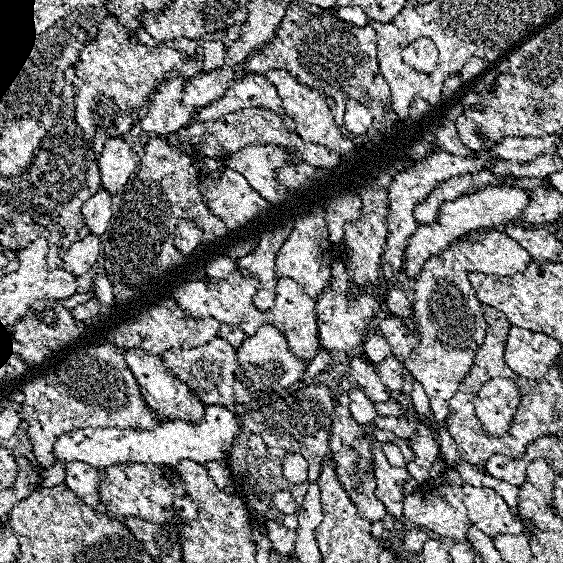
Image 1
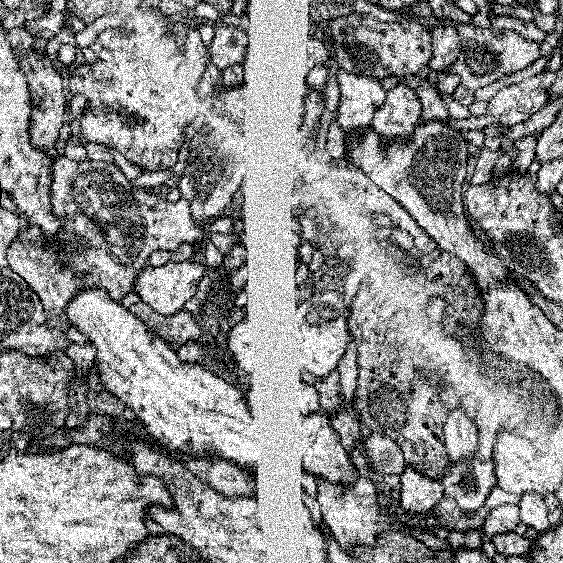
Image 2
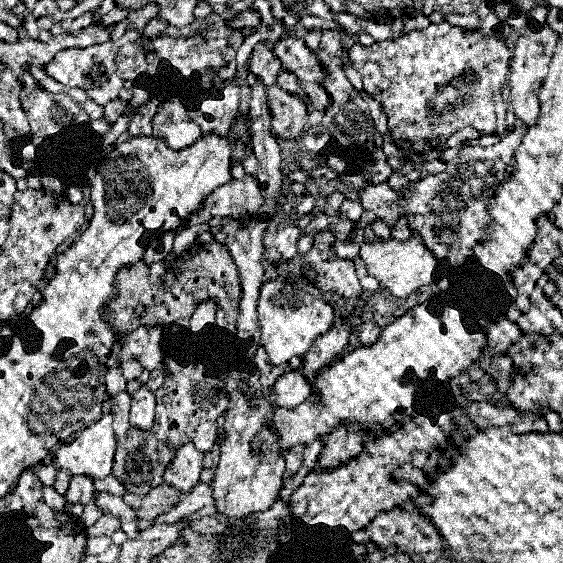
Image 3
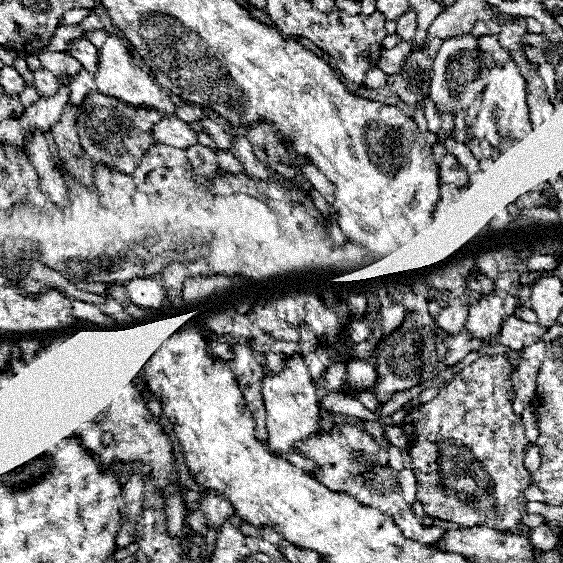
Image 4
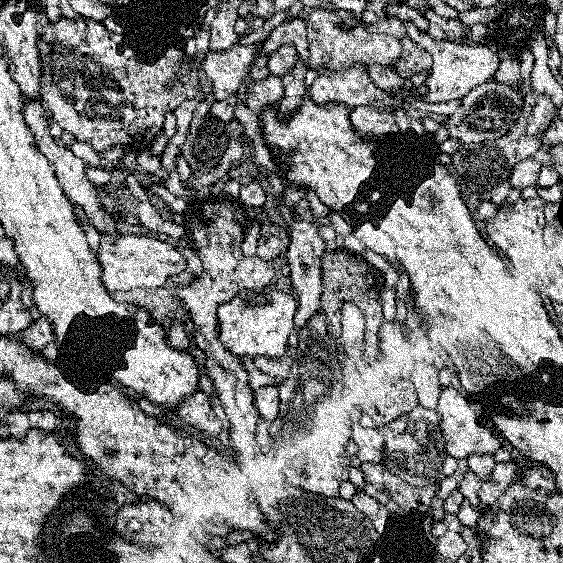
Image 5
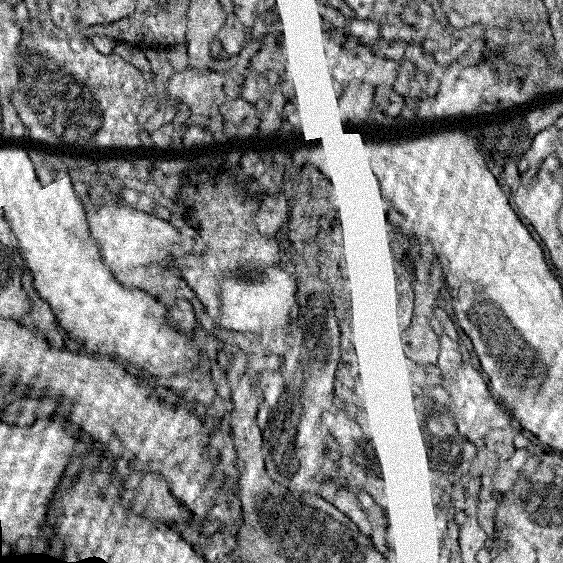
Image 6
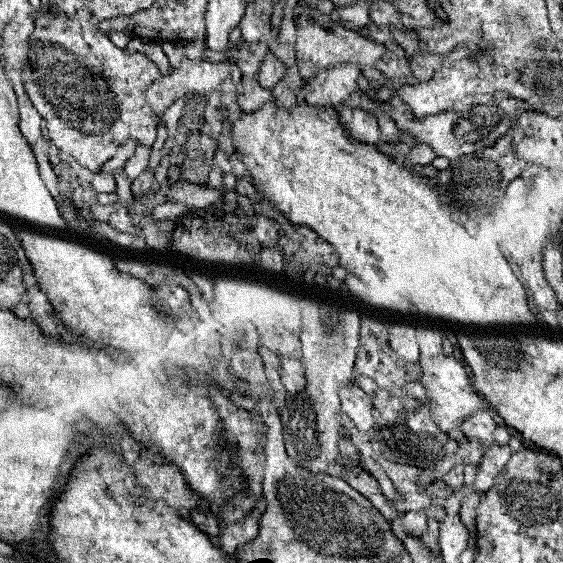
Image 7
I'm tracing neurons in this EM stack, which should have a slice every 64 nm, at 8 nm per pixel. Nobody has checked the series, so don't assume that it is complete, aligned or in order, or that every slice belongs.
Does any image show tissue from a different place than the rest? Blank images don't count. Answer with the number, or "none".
1

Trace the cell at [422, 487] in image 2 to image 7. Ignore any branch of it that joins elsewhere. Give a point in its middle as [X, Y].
[356, 403]

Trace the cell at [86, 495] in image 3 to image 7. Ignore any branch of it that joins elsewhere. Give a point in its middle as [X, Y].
[482, 427]

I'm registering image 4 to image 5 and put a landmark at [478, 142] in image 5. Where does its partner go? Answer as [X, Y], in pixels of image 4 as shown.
[436, 86]

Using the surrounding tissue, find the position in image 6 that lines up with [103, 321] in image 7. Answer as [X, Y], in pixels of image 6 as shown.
[106, 330]

